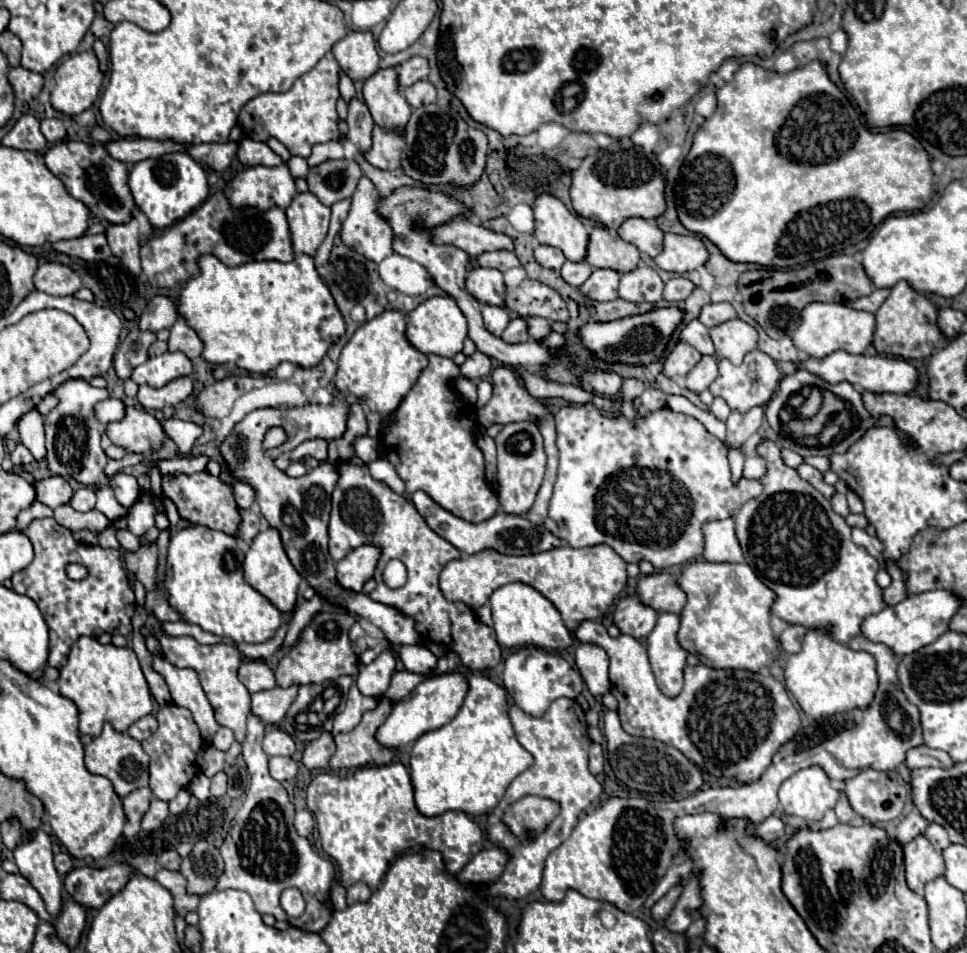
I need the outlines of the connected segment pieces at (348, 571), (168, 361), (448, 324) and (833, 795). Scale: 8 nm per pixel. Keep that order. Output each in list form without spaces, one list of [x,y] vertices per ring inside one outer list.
[[[373,543],[361,545],[359,549],[351,551],[345,559],[337,563],[337,581],[345,589],[361,591],[365,581],[373,577],[379,557],[381,557],[381,549],[377,545]]]
[[[167,351],[163,355],[151,357],[147,363],[139,365],[133,369],[131,379],[137,385],[151,385],[151,387],[163,387],[165,383],[183,377],[183,375],[191,375],[191,361],[189,357],[185,357],[181,351]]]
[[[449,295],[431,297],[409,313],[409,323],[407,323],[405,335],[407,335],[409,343],[415,349],[419,349],[421,353],[425,353],[425,355],[433,353],[433,355],[451,359],[451,357],[455,357],[455,353],[459,353],[463,349],[463,341],[467,337],[467,319],[461,313],[461,309],[453,297],[449,297]]]
[[[809,767],[791,775],[779,789],[779,801],[785,813],[817,821],[827,809],[835,807],[839,791],[821,767]]]

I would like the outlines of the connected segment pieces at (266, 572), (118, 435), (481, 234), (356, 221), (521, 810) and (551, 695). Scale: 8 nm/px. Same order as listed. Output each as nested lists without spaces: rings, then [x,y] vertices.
[[[269,527],[269,529],[255,535],[255,539],[251,541],[251,547],[245,555],[243,569],[245,569],[245,581],[253,589],[257,589],[261,595],[265,595],[279,611],[283,611],[283,613],[293,611],[295,601],[297,601],[297,587],[301,583],[301,575],[291,565],[277,529]]]
[[[131,405],[125,407],[125,417],[121,421],[107,425],[105,433],[115,445],[121,445],[133,453],[157,449],[165,437],[161,423],[151,413]]]
[[[469,219],[453,221],[453,225],[441,225],[441,229],[437,229],[437,241],[441,241],[441,245],[455,245],[471,257],[477,257],[485,251],[515,249],[513,239],[509,235],[495,233],[491,229],[485,229],[483,225],[471,223]]]
[[[365,175],[361,177],[361,181],[359,181],[351,201],[353,203],[351,203],[349,215],[347,215],[347,219],[343,221],[343,227],[341,227],[341,239],[353,251],[357,251],[363,257],[367,257],[367,259],[377,263],[377,261],[381,261],[381,257],[387,257],[389,253],[393,253],[393,249],[391,249],[393,231],[389,229],[389,223],[377,215],[377,201],[379,201],[379,197],[375,195],[373,183]]]
[[[523,797],[521,801],[517,801],[515,805],[511,805],[505,811],[503,821],[517,835],[521,835],[521,833],[535,835],[547,827],[547,823],[557,815],[557,809],[559,809],[559,805],[549,799]]]
[[[521,647],[513,651],[505,659],[503,669],[503,683],[507,693],[513,697],[515,705],[519,705],[529,715],[541,715],[549,705],[559,699],[577,699],[577,695],[583,691],[583,679],[577,669],[573,669],[559,653],[545,651],[539,647]]]

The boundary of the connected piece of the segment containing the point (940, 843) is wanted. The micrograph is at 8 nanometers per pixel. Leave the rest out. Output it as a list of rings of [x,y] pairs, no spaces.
[[[931,823],[927,827],[925,837],[929,837],[929,841],[933,841],[933,847],[937,847],[937,849],[945,849],[951,843],[949,837],[947,837],[947,831],[941,825],[937,825],[937,823]]]

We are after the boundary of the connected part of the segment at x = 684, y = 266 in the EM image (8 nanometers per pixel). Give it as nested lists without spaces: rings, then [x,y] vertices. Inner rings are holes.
[[[665,235],[665,249],[655,257],[655,263],[665,271],[687,273],[709,261],[709,251],[697,235]]]

